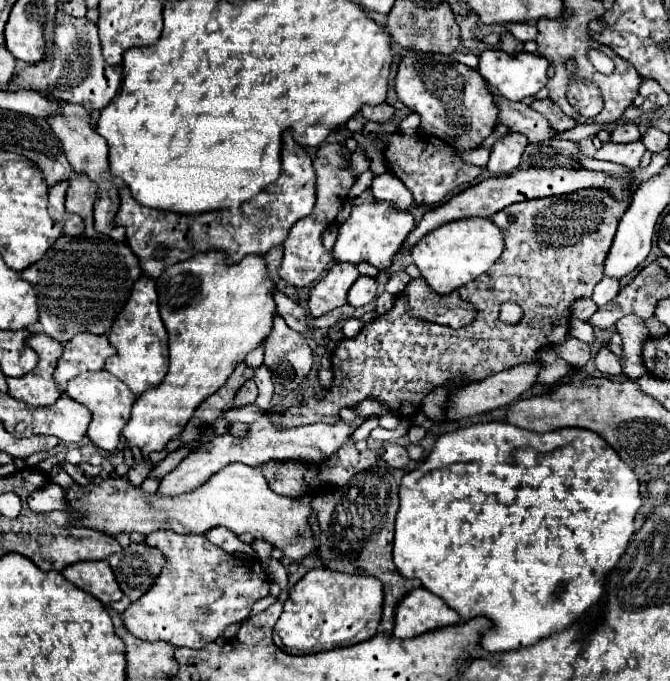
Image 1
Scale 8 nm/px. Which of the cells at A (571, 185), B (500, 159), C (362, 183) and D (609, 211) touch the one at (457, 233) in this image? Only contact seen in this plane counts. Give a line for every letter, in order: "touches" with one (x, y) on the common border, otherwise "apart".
A: touches (445, 223)
B: apart
C: apart
D: touches (496, 260)

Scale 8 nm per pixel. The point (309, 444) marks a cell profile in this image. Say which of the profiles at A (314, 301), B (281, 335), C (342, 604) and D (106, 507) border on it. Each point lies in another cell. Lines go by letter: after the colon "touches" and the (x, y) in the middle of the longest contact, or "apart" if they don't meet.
A: apart
B: apart
C: apart
D: touches (207, 479)

